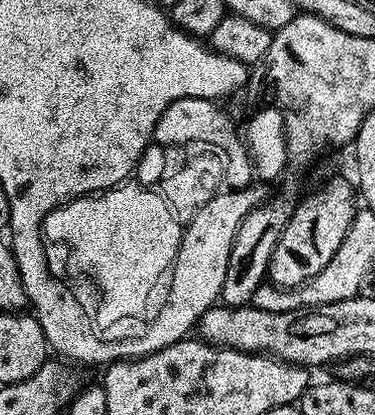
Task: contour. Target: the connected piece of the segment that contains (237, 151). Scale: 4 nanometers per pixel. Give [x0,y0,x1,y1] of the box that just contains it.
[154,97,255,190]

